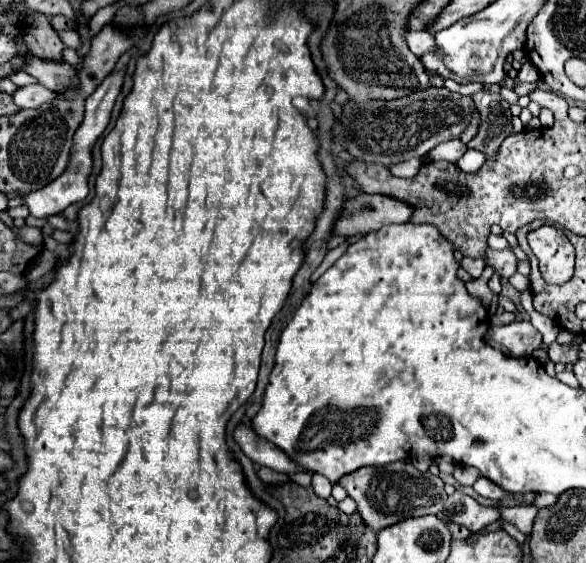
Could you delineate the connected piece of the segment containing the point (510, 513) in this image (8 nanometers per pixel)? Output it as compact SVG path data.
M515 505L515 507L501 507L501 519L505 519L507 523L515 525L523 535L531 535L531 527L533 527L533 519L537 515L537 507L533 505Z

